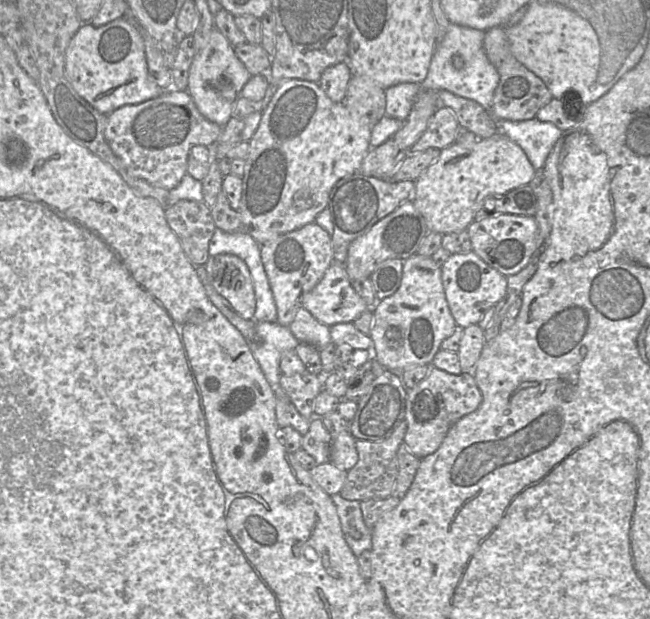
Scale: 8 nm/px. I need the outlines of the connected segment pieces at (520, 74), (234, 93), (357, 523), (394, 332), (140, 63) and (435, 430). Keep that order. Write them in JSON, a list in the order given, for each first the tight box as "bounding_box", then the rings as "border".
[{"bounding_box":[483,26,553,121],"border":[[[505,26],[487,29],[483,40],[483,48],[500,77],[494,92],[490,115],[496,121],[525,121],[536,118],[538,111],[551,102],[553,95],[538,76],[514,58],[510,52]]]},{"bounding_box":[186,29,252,126],"border":[[[214,29],[206,45],[197,52],[190,66],[186,91],[199,112],[208,120],[224,126],[232,118],[234,104],[252,75],[234,52],[234,46]]]},{"bounding_box":[331,494,372,557],"border":[[[339,494],[331,495],[340,519],[344,538],[353,554],[358,557],[370,551],[372,546],[372,529],[363,519],[360,501],[350,501]]]},{"bounding_box":[369,254,456,371],"border":[[[414,254],[403,264],[403,273],[398,290],[378,301],[371,309],[373,323],[369,336],[373,342],[373,358],[390,371],[404,371],[418,365],[431,364],[441,343],[456,330],[456,322],[447,303],[441,279],[441,266],[431,256]]]},{"bounding_box":[65,18,174,114],"border":[[[119,18],[102,26],[84,23],[71,39],[65,54],[65,74],[77,93],[104,114],[132,104],[158,97],[174,87],[163,88],[151,78],[146,61],[144,39],[140,29],[127,18]]]},{"bounding_box":[403,366,482,459],"border":[[[431,366],[427,376],[407,391],[403,445],[420,459],[434,453],[449,429],[462,417],[474,412],[481,402],[482,394],[471,372],[455,375]]]}]

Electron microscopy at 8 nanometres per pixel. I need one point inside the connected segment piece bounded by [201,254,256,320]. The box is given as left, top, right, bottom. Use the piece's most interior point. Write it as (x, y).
(229, 275)

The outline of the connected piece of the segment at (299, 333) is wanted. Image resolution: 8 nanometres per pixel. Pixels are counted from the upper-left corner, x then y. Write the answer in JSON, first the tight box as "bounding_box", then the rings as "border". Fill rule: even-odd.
{"bounding_box":[288,308,331,349],"border":[[[304,308],[298,310],[288,327],[300,344],[321,349],[331,343],[330,326],[319,322]]]}

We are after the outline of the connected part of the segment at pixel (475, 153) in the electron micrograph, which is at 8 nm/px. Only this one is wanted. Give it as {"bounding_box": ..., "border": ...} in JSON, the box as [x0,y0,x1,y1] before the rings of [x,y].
{"bounding_box":[410,132,537,234],"border":[[[497,132],[490,138],[478,139],[470,144],[451,144],[440,150],[438,159],[415,181],[415,189],[410,200],[423,215],[430,232],[448,234],[466,230],[477,218],[486,198],[505,194],[520,186],[528,185],[537,171],[522,148],[506,135]]]}

